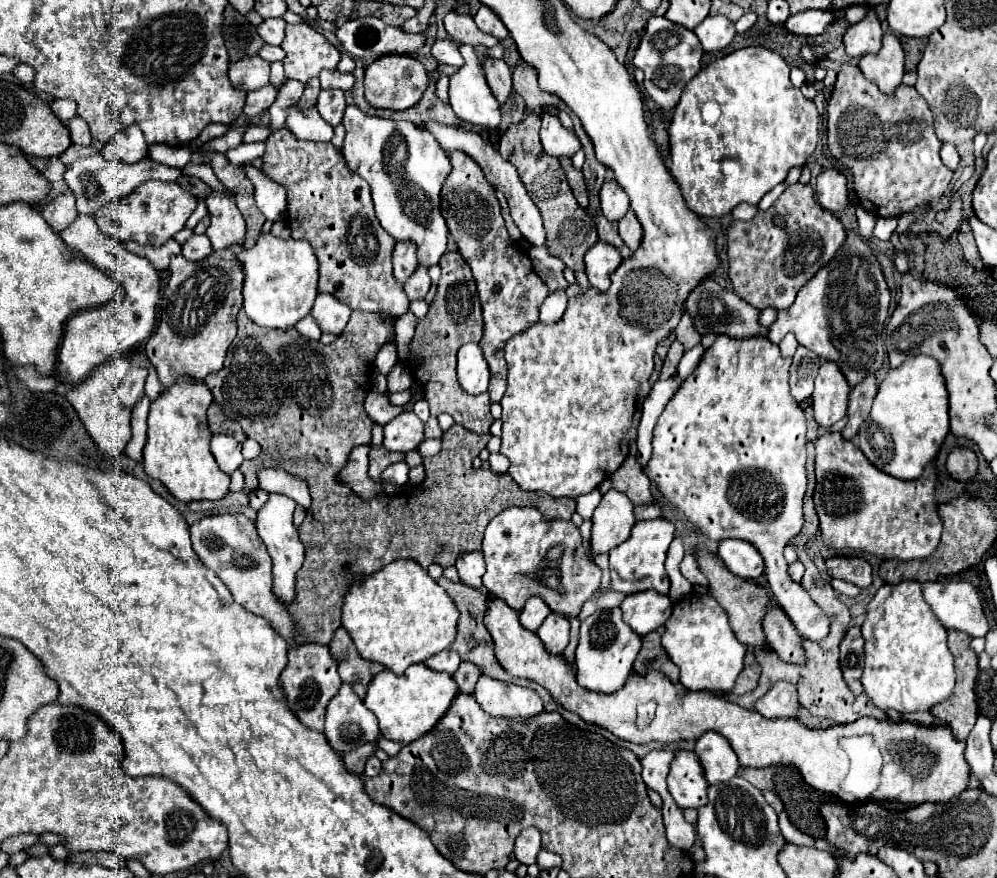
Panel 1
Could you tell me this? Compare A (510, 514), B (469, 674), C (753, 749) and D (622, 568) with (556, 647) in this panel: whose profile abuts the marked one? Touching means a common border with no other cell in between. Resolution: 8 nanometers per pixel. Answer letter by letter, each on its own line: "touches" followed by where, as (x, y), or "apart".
A: touches (560, 614)
B: apart
C: touches (545, 646)
D: apart

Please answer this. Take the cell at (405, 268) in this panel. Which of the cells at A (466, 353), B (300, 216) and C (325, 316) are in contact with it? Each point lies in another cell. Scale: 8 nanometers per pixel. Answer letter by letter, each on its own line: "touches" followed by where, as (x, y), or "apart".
A: apart
B: touches (392, 266)
C: apart

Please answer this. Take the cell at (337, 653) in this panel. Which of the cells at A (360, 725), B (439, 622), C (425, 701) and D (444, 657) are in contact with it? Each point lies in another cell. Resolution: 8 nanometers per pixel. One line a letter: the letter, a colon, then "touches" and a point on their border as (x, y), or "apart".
A: touches (353, 689)
B: touches (359, 652)
C: touches (371, 680)
D: apart

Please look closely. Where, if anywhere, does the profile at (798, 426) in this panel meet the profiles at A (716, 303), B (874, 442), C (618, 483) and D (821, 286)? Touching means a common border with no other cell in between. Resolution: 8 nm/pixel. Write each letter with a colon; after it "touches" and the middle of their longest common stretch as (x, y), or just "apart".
A: touches (742, 338)
B: apart
C: touches (646, 475)
D: touches (772, 341)

